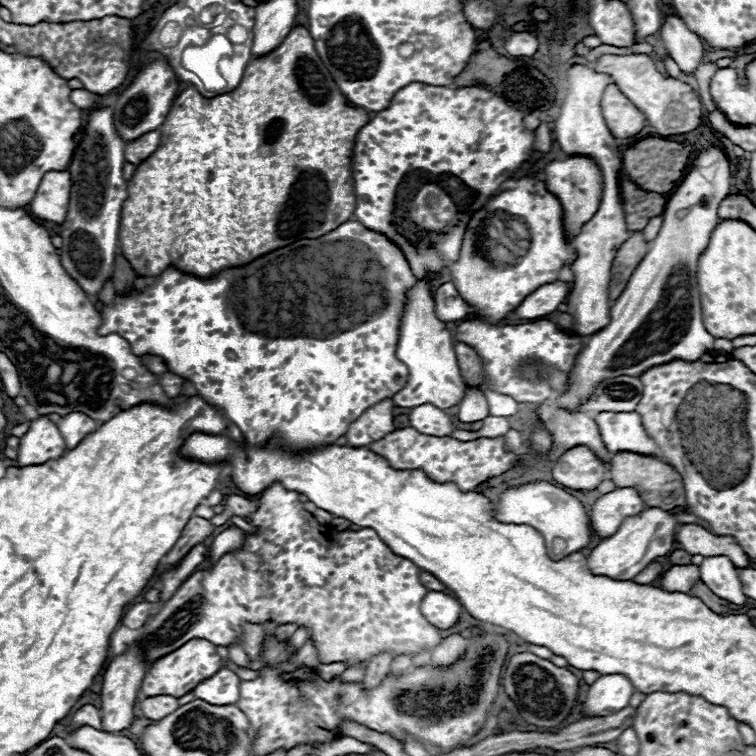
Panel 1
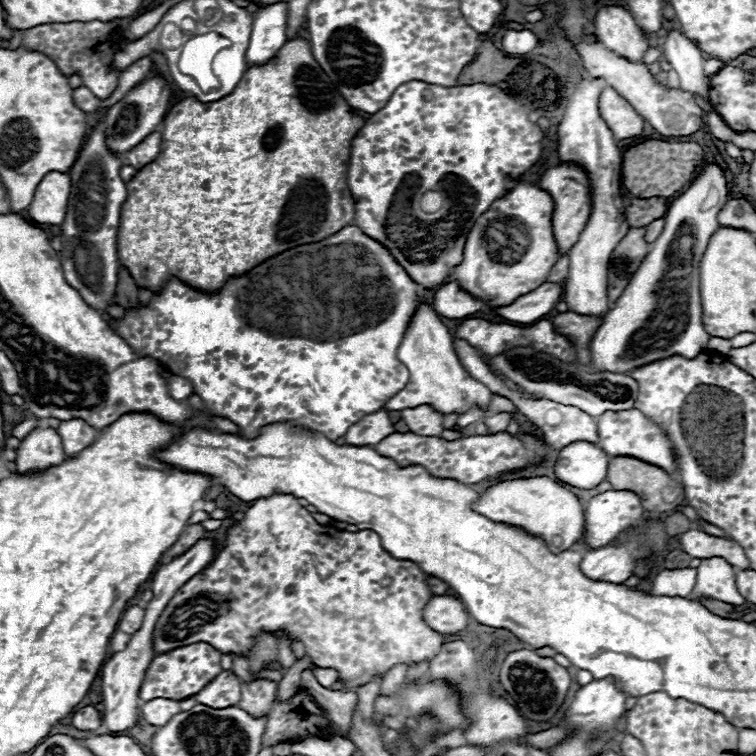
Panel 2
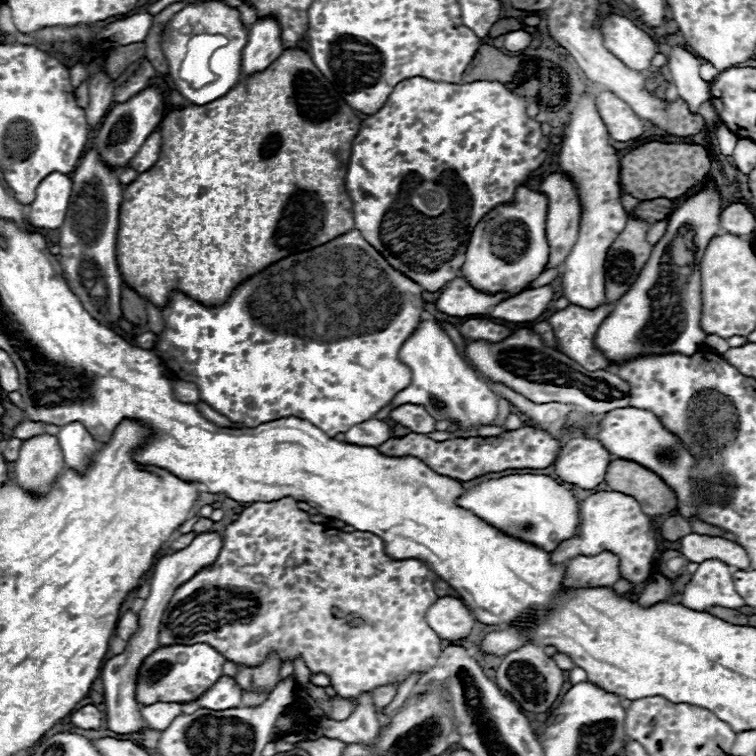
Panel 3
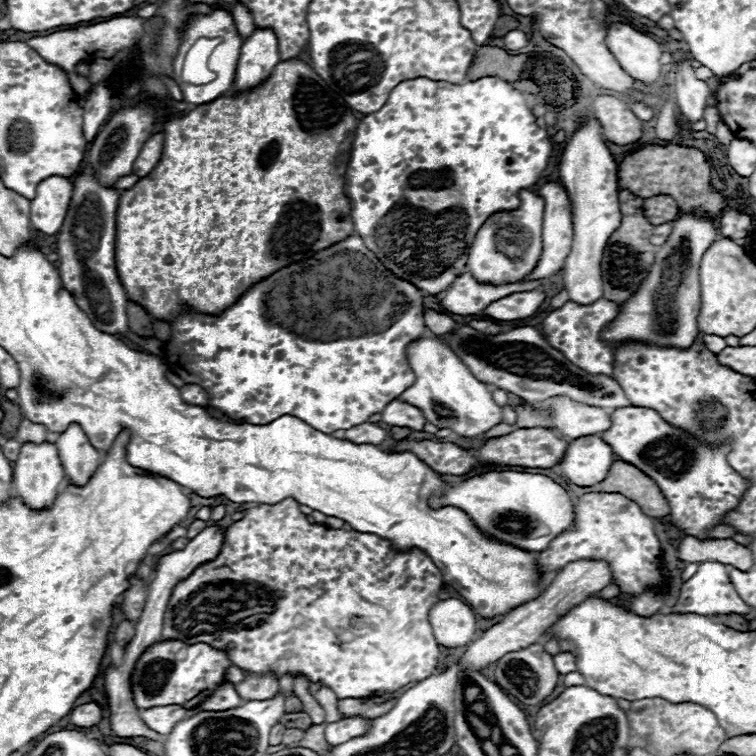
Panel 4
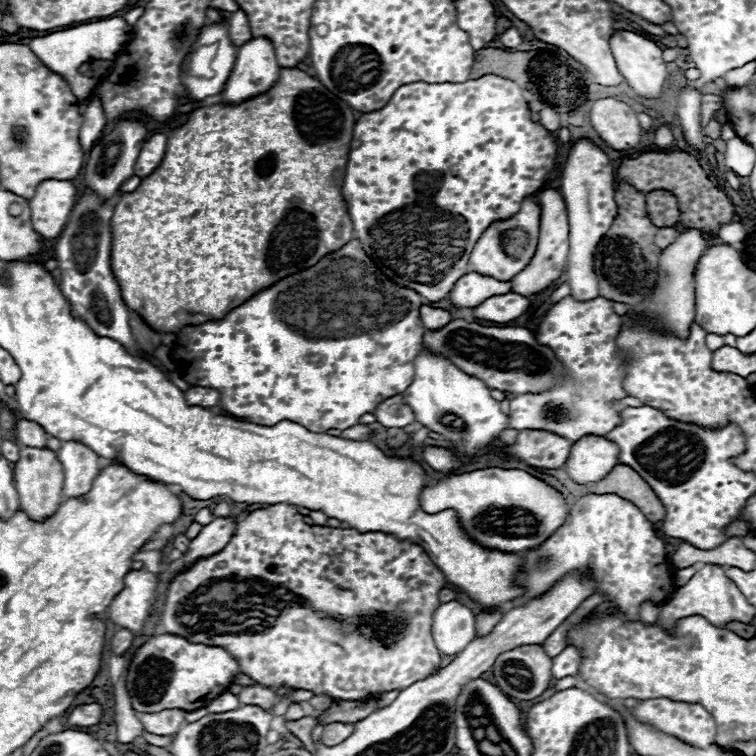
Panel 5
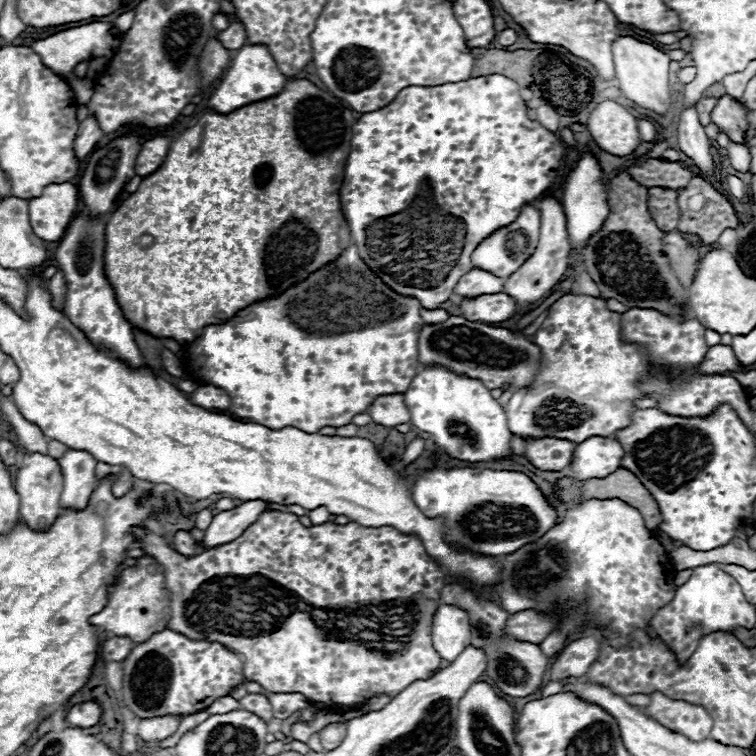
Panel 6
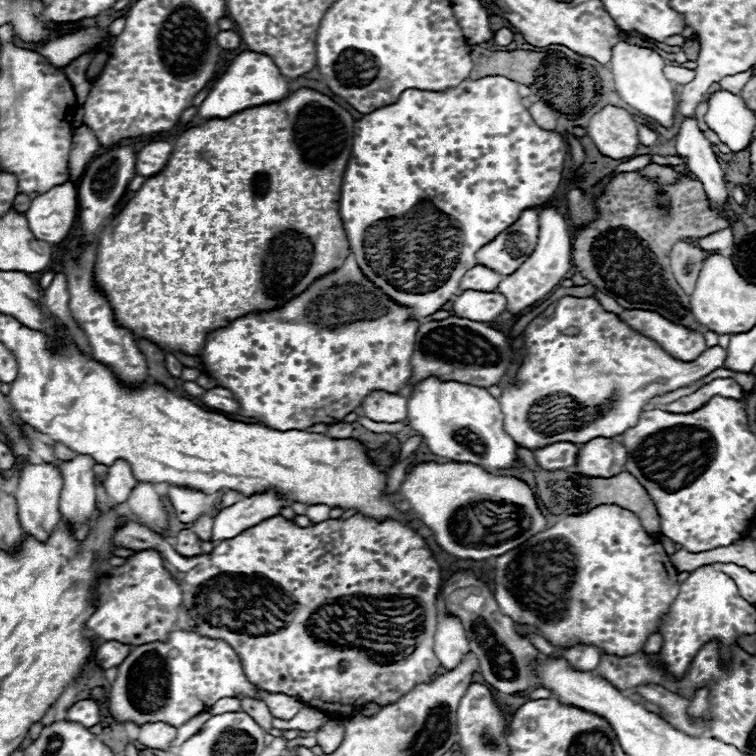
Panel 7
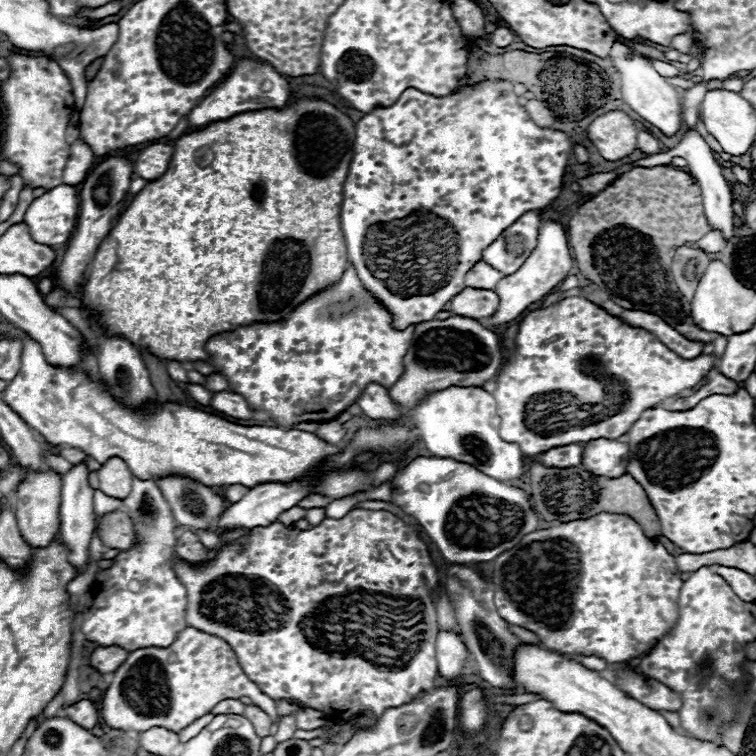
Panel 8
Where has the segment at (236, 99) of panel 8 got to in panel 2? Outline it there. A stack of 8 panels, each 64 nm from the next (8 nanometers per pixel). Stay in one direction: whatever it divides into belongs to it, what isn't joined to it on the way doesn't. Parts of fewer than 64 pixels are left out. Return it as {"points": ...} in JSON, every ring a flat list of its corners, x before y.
{"points":[[276,2,270,6,262,6,254,12,252,34,248,44,248,66,268,62,286,42,286,24,288,20,288,4]]}

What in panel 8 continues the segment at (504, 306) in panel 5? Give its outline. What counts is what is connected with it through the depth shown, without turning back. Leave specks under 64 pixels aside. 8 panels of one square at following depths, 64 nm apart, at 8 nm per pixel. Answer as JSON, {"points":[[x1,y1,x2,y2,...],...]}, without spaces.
{"points":[[464,288,460,292,460,296,454,296,450,300,450,312,456,316,464,316,464,318,488,318,498,310,500,298,498,294,492,292,484,292,478,288]]}

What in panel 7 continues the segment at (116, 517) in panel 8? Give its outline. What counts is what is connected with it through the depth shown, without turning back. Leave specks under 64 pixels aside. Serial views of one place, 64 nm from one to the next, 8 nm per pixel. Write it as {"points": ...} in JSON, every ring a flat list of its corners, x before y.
{"points":[[278,514,278,516,266,518,260,524,244,530,240,536,236,536,232,540,220,542,210,554,200,554,200,556,192,556,192,558,180,556,164,536,152,532,150,528,146,528,138,522,128,522,114,536,114,544,122,546,122,548,132,548,132,550,154,548,160,552,160,556,164,560,164,568,172,574,172,578,178,582,178,586,182,588,182,594,184,594,182,604,178,606,178,620,176,620,180,630,192,630,192,632,198,632,200,636,228,642,234,648,234,652,240,656,244,674,252,684,256,684,268,692,298,696,304,704,318,708,318,710,330,714,332,718,352,716,366,702,378,702,380,706,392,704,392,700,398,700,400,696,404,696,404,692,408,692,408,688,412,688,412,684,428,682,440,672,440,662,438,662,432,646,434,646,434,630,436,630,436,600,438,600,438,592,442,586,442,572,440,572,440,566,434,560,430,548,426,546,424,538,418,532,414,532,412,528,402,526,396,520,386,520,384,524,376,524,374,520,364,520,362,516,352,516,348,520,324,520,320,524,300,528,294,520,286,520,284,516]]}

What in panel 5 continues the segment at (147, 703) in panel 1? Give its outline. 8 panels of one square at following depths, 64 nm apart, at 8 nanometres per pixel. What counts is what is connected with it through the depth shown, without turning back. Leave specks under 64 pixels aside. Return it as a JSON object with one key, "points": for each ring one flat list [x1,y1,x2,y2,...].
{"points":[[172,708,172,710,152,712,152,714,140,712,138,720,144,724,146,732,152,732,152,734,158,734,158,736,170,736,180,728,180,724,184,722,184,716,186,716,184,710]]}

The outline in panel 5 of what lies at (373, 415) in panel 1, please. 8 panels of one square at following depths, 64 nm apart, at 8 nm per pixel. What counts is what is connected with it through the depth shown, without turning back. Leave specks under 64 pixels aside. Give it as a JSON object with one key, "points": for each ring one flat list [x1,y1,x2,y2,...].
{"points":[[356,424,356,426,352,426,352,428,342,430,342,436,348,438,348,440,370,440,372,430,370,430,366,424]]}

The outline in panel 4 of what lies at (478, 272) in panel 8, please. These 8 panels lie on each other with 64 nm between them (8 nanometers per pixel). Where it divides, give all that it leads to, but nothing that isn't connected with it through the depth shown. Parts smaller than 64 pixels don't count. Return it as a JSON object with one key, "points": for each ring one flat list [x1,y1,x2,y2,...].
{"points":[[470,274,458,276,450,288,442,296,442,310,450,314,460,314,460,316,480,316,492,302,510,296,514,292,528,292,542,286,542,280,534,282,522,282,522,284,506,284,506,286,490,286,490,284,476,284]]}

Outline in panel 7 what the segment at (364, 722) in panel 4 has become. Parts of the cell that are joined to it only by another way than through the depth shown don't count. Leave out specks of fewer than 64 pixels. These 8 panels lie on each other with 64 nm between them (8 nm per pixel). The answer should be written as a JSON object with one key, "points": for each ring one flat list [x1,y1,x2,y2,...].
{"points":[[326,722,316,732,316,740,322,746,324,754,332,754,340,746,342,738,344,738,344,724,340,724,340,722]]}

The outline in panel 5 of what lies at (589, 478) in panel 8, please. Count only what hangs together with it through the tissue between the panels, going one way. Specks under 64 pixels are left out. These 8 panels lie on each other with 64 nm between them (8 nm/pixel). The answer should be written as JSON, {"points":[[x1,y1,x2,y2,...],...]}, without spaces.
{"points":[[616,464,604,480,590,484,590,492,624,496,626,500,632,500,644,512,644,516,648,516,648,520,652,522,658,522,666,516,666,508,656,496,656,492,648,486,648,482,636,470,632,470,626,464]]}

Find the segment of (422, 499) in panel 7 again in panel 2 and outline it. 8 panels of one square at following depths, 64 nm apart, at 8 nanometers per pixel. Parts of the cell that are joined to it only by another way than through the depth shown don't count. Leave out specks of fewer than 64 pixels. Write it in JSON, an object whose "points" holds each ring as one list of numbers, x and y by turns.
{"points":[[546,476,500,482,480,496,480,500,474,504,474,510,494,522,520,526,536,536,542,536,552,554,570,550,584,536,584,508,580,500]]}

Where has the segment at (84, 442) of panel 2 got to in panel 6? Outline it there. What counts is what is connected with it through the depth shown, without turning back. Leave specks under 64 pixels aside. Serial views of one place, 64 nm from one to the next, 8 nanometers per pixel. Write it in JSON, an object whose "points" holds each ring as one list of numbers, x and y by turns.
{"points":[[68,448,66,454,62,458,58,458,58,464,60,464,62,476,64,476,64,490,62,490,62,496,60,496,62,508,86,508,88,496,96,488,96,472,94,470,96,470,98,460,90,452,86,452,86,450]]}

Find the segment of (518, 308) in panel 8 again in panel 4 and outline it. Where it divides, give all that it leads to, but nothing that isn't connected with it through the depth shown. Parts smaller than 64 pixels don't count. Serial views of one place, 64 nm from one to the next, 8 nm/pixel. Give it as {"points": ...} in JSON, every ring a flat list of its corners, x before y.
{"points":[[546,182,544,186,538,188,538,194,544,198,544,224,542,224,542,258,534,272,526,280,540,280,556,274,562,266,566,256,570,254,572,248,572,238,574,238,574,226,572,226,572,202,568,198,568,192,562,182]]}

